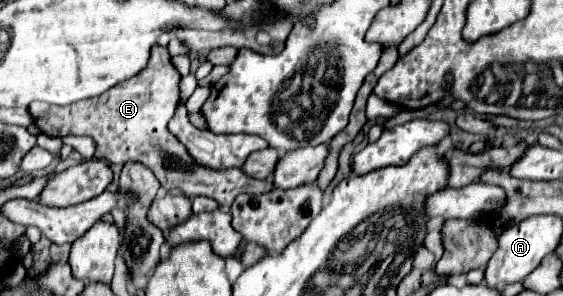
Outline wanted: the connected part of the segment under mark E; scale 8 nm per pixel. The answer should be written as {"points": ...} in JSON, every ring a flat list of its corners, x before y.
{"points":[[152,46,150,60,144,72,116,84,108,92,96,98,86,98,68,106,52,106,44,102,34,102,28,110,34,118,38,130,46,136,92,136,96,140,96,158,106,160,110,164,124,164,132,160,140,160,144,166,152,168,154,176,162,184,162,188,178,190,188,198,208,196,214,198,220,206,230,206,238,194,264,194,272,192,276,186,270,178,256,180,246,176,242,168,230,168,228,172,212,172,208,168,196,168,190,164,188,152,184,146,168,132,168,120,172,118,178,106,178,80,180,74,170,62,170,54,164,46]]}

